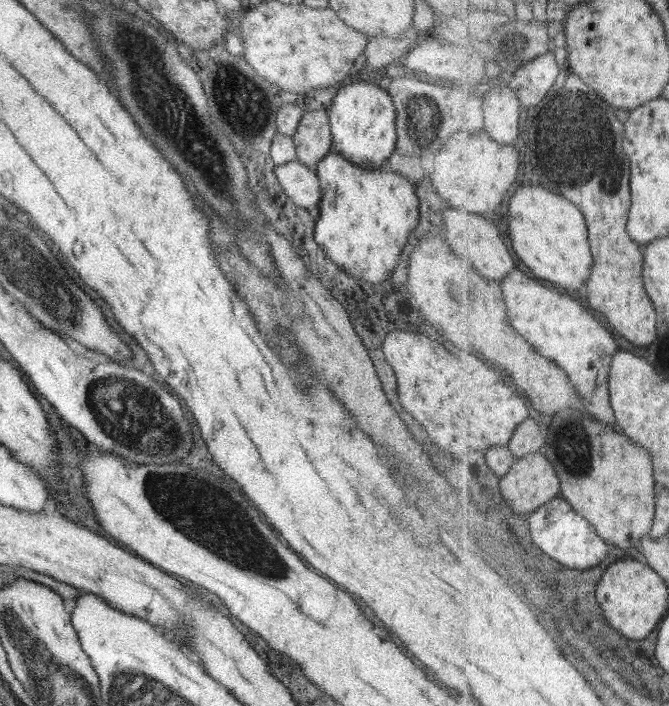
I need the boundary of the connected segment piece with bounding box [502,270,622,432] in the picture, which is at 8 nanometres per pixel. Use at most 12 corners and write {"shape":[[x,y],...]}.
{"shape":[[502,280],[512,324],[569,372],[622,432],[611,394],[618,340],[582,302]]}

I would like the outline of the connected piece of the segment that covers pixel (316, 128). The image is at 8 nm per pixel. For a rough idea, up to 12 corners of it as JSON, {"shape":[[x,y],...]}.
{"shape":[[324,109],[304,112],[293,142],[315,171],[333,150]]}

